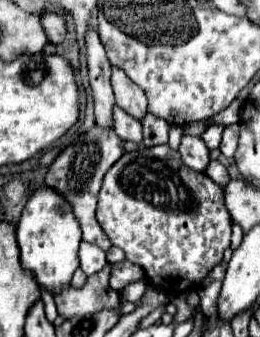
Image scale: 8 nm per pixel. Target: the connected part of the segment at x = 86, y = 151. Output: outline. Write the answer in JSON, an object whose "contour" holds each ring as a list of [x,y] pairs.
{"contour":[[[95,124],[91,126],[83,136],[75,138],[73,144],[69,144],[49,166],[47,176],[45,176],[45,184],[51,188],[59,188],[59,192],[63,192],[67,196],[67,200],[71,202],[75,216],[81,224],[83,230],[83,240],[85,242],[95,242],[97,246],[101,246],[105,252],[111,248],[111,242],[107,242],[107,236],[103,234],[101,226],[97,224],[95,218],[95,208],[97,208],[97,192],[99,186],[103,182],[103,174],[125,154],[125,140],[119,138],[115,132]]]}

